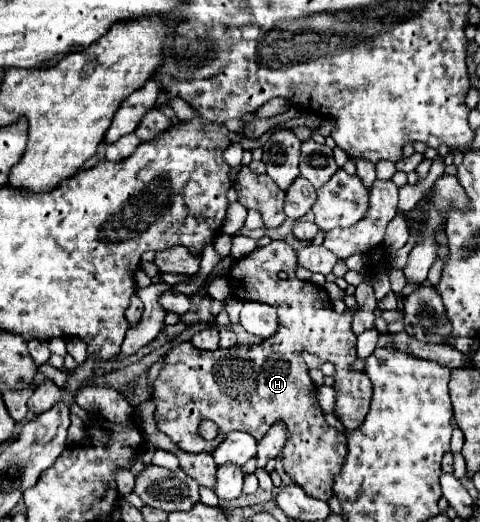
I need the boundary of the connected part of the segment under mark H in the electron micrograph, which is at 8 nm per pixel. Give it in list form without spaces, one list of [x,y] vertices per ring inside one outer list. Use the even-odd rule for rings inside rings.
[[[279,240],[257,248],[253,254],[231,264],[227,280],[233,298],[275,306],[279,312],[279,330],[271,340],[265,340],[259,346],[233,346],[209,352],[197,350],[189,342],[175,344],[165,354],[165,364],[153,384],[153,402],[157,406],[155,420],[159,430],[163,430],[181,450],[193,454],[213,452],[233,430],[249,432],[255,440],[261,440],[273,424],[283,422],[287,426],[285,454],[281,456],[285,474],[309,496],[327,502],[331,498],[331,476],[339,472],[339,464],[347,454],[347,440],[343,432],[323,420],[315,398],[317,388],[309,378],[301,354],[311,352],[334,364],[335,414],[347,430],[363,424],[371,404],[371,382],[365,372],[351,370],[351,362],[357,358],[351,312],[337,314],[327,292],[311,282],[297,280],[295,268],[295,250]],[[281,270],[289,274],[287,280],[279,280],[277,274]],[[203,418],[209,418],[219,426],[219,436],[211,442],[205,442],[197,432]]]

